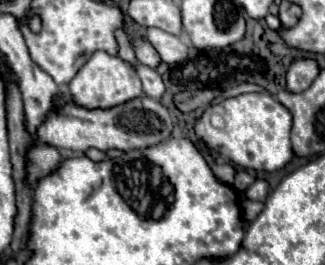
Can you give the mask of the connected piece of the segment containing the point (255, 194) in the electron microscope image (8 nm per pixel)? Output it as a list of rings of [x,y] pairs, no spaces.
[[[256,180],[256,182],[246,190],[246,198],[248,198],[248,200],[264,202],[266,196],[268,196],[268,182],[266,182],[266,180]]]

